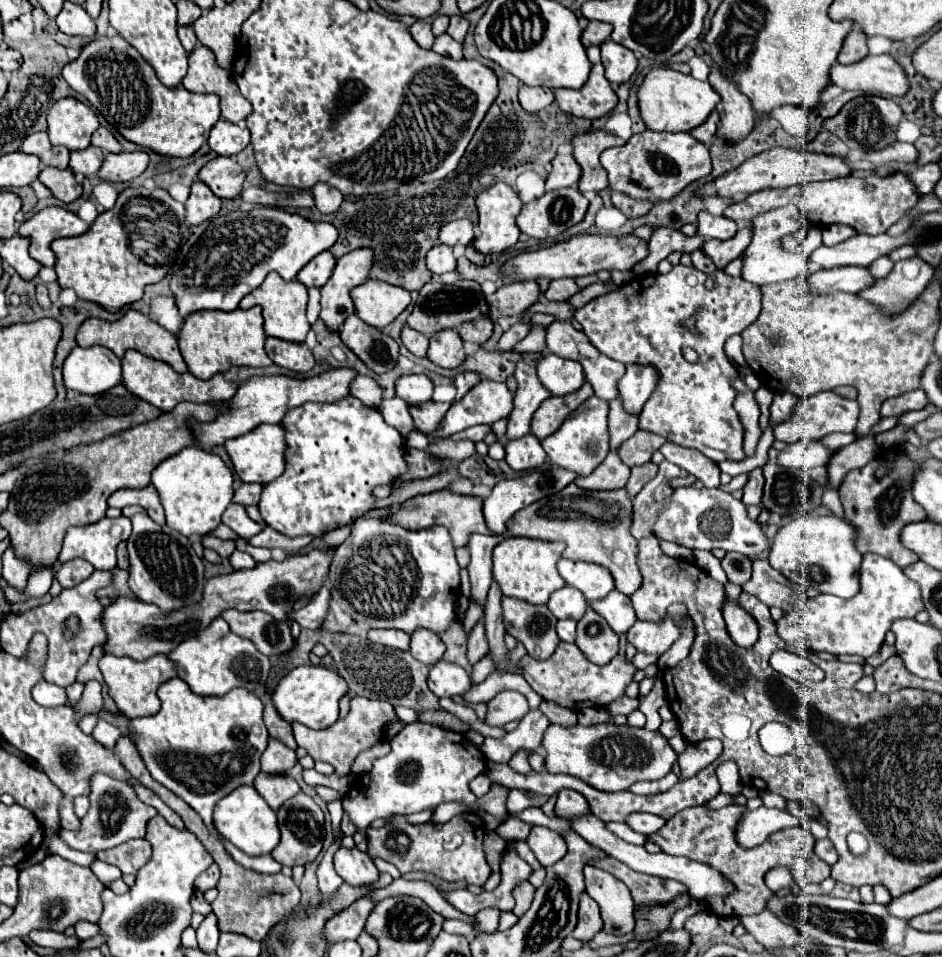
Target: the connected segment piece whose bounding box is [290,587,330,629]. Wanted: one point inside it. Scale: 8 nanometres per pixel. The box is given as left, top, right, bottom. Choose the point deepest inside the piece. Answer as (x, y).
(312, 615)

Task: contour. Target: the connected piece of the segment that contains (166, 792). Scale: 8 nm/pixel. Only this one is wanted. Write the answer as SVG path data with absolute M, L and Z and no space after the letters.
M122 735L118 739L118 743L114 745L114 753L120 759L120 763L130 771L130 775L134 779L140 779L140 783L144 783L156 795L160 795L160 799L182 817L184 825L198 837L198 841L214 857L214 863L220 867L222 875L220 875L220 881L216 885L218 897L212 903L212 909L218 915L218 927L220 927L220 931L234 931L234 933L242 933L242 935L246 935L246 937L250 937L254 941L264 941L264 937L268 935L270 927L274 923L278 923L282 917L286 917L288 913L292 913L300 905L300 889L296 887L296 883L292 881L292 877L284 877L282 873L260 875L260 873L252 873L252 871L248 871L244 867L238 867L234 863L234 859L230 859L230 855L226 853L224 845L220 841L212 839L210 831L206 831L206 825L202 823L202 819L198 819L198 815L192 811L192 807L186 807L186 803L182 803L182 799L178 799L178 795L174 795L170 789L162 787L158 781L152 779L150 771L142 763L142 757L140 757L134 741L128 735Z

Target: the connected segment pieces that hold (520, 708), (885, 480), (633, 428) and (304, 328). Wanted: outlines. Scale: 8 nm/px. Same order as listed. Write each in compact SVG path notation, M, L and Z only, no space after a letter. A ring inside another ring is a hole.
M502 691L492 701L488 701L486 721L492 727L504 727L510 721L522 719L530 711L528 701L524 695L516 691Z
M882 451L874 461L870 461L868 465L864 465L860 469L852 469L846 475L838 493L840 493L846 521L850 525L854 525L858 531L856 545L862 555L876 553L876 555L888 557L902 569L918 561L918 555L900 543L900 531L904 525L908 525L912 521L926 519L924 507L920 507L912 497L914 475L922 469L922 465L924 463L912 461L904 451L900 451L900 453ZM882 465L888 469L888 473L884 477L876 477L878 467L882 467Z
M620 399L610 401L610 447L616 451L622 441L632 437L638 431L640 415L630 415Z
M268 273L268 277L264 279L264 283L258 287L258 291L250 291L240 301L240 307L242 309L254 307L254 305L262 307L262 313L264 313L264 331L266 331L268 337L278 337L278 339L302 343L306 339L308 329L310 329L310 323L306 319L306 301L308 301L306 287L302 287L302 283L298 279L284 281L284 279L278 277L278 273Z

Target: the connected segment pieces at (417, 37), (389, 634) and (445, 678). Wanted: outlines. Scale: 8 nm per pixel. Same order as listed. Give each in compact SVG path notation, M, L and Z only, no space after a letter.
M418 19L418 21L410 27L410 33L412 33L414 41L416 41L420 47L424 47L424 49L430 49L430 47L432 47L432 43L434 43L434 33L432 33L432 25L430 25L430 23Z
M370 629L368 639L376 645L384 645L384 647L400 649L400 651L408 651L410 647L410 635L396 629Z
M442 659L430 667L428 687L436 697L456 697L472 687L472 679L462 667Z

